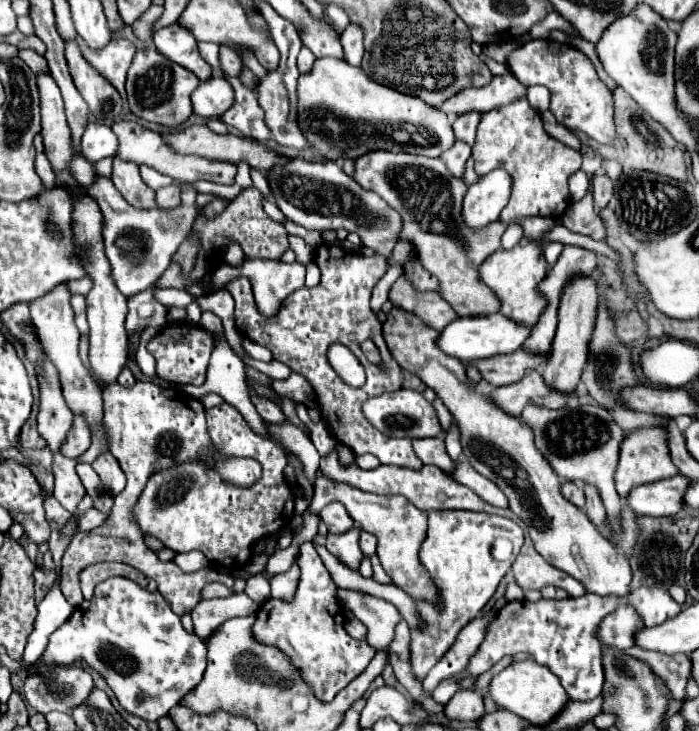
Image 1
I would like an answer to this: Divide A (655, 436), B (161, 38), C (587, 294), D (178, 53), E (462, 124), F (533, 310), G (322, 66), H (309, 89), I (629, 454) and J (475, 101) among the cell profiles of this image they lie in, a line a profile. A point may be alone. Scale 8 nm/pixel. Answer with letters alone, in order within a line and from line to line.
A I
B D
C
E
F
G H
J

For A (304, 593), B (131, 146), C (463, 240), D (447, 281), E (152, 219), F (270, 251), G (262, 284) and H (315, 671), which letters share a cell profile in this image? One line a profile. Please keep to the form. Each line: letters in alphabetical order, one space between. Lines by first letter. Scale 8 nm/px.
A H
B
C D
E
F
G

